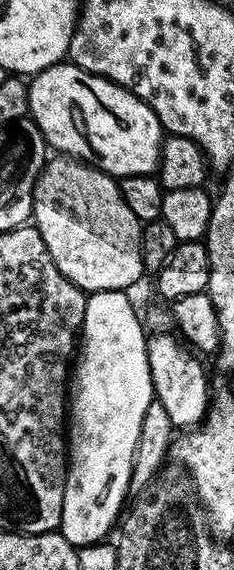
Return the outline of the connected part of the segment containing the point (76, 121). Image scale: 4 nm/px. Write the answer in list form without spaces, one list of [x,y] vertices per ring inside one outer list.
[[[58,63],[47,67],[28,82],[28,116],[39,127],[45,137],[45,144],[58,154],[75,157],[79,161],[101,169],[114,179],[127,175],[153,175],[161,162],[161,143],[163,130],[155,111],[147,107],[123,86],[116,85],[105,77],[96,77],[72,63]]]

